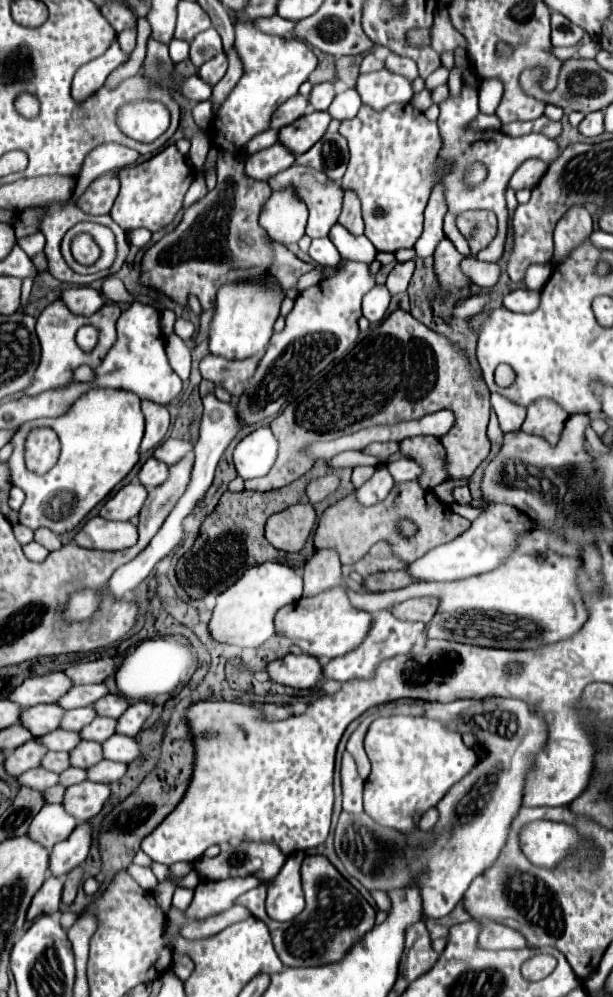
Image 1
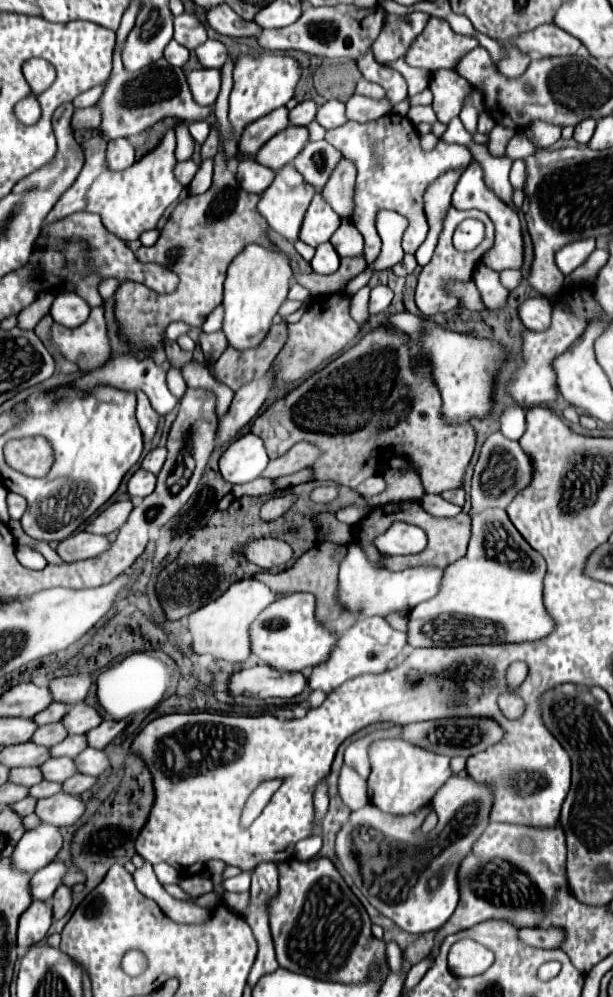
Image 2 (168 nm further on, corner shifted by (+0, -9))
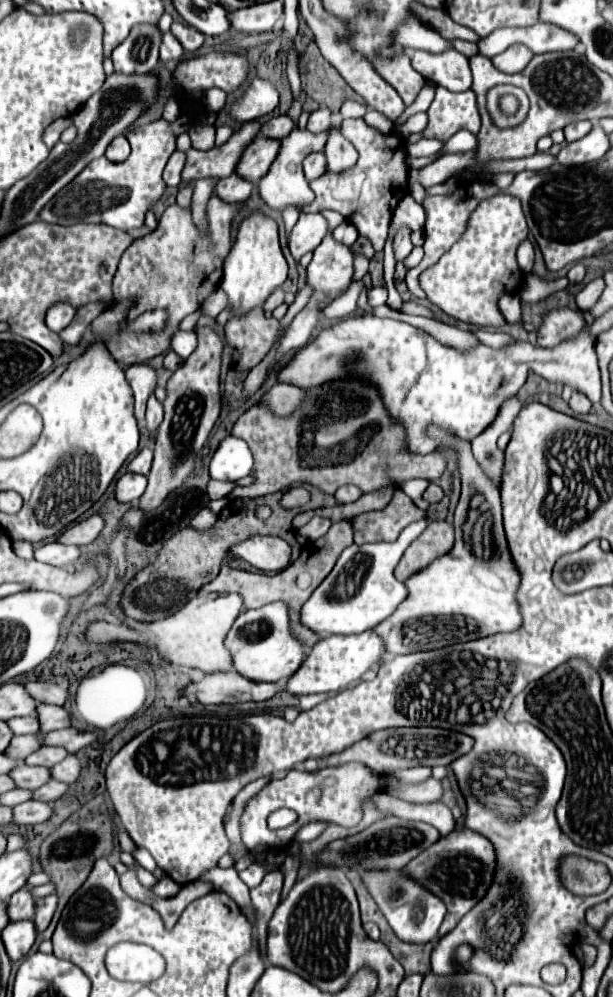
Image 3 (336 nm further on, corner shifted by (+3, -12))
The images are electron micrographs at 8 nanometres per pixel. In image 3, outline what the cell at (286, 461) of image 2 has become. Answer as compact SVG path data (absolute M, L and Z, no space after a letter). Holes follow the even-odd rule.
M211 479L207 485L207 496L210 500L226 497L238 485L235 482L223 482Z

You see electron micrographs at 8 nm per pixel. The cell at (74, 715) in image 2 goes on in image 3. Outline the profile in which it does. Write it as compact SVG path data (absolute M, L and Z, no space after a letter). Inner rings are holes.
M41 704L37 712L39 712L39 722L41 722L41 732L53 732L53 730L63 730L71 726L71 714L61 706Z

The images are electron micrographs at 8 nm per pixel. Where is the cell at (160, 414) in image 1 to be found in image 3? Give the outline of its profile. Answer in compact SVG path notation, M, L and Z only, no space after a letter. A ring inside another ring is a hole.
M135 364L125 370L127 382L135 394L135 418L141 424L145 420L145 404L149 394L155 390L155 370L145 364Z

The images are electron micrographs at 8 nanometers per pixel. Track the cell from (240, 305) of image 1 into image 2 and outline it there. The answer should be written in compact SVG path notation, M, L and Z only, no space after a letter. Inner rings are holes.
M246 245L240 255L230 263L224 283L224 333L232 347L254 347L264 339L272 317L288 295L288 283L292 277L290 261L282 251L272 251L262 245Z

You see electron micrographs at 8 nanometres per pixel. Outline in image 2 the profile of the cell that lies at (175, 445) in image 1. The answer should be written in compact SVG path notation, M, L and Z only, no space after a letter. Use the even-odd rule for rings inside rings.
M156 447L156 449L148 451L148 455L144 457L142 469L158 475L158 473L160 473L160 467L164 465L164 459L166 459L166 449L164 449L164 447Z

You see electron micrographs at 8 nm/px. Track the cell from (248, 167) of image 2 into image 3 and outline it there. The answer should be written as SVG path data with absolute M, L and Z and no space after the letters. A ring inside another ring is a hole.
M231 174L229 178L219 180L219 184L215 188L215 194L219 198L223 198L225 202L245 202L251 196L253 186L255 186L253 182L241 178L239 174Z

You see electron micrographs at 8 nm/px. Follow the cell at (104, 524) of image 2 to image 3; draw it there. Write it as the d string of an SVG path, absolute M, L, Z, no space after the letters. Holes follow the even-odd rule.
M93 514L91 518L67 528L59 538L57 542L61 544L75 544L75 546L85 546L85 544L91 544L103 530L105 526L105 520L99 516L99 514Z

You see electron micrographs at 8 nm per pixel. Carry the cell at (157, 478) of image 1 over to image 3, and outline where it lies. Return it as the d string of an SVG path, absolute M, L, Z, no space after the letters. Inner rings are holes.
M127 472L117 480L115 498L119 502L135 502L135 500L139 500L143 496L145 488L147 488L147 478L145 476Z

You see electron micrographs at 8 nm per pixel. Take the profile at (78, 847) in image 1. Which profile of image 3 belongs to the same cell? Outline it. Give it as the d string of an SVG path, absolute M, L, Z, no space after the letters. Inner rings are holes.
M25 886L19 892L15 892L9 898L9 920L23 920L23 918L33 918L35 912L35 898L31 894L31 888Z

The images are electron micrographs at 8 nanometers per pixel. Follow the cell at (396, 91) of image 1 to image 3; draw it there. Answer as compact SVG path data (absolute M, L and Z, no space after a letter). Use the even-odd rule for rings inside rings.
M291 132L289 136L285 136L281 140L281 152L279 152L277 160L273 162L269 174L265 178L261 178L261 182L259 182L259 196L273 212L281 214L287 206L293 206L293 208L297 208L297 212L303 212L303 208L309 206L309 202L313 202L313 190L309 188L309 184L303 176L301 160L311 152L321 152L327 142L327 136L329 136L329 132L321 132L321 134Z

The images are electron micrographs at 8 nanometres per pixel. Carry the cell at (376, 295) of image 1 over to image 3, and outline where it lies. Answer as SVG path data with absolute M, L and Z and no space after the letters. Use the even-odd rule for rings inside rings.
M371 288L367 292L367 298L371 306L381 306L387 302L387 288Z

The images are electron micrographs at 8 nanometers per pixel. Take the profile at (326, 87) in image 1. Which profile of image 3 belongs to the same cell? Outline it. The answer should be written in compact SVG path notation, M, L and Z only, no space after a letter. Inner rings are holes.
M281 114L281 116L275 116L271 120L265 122L265 126L261 128L261 134L267 136L267 138L285 138L291 134L291 130L295 128L295 122L293 118L289 118L287 114Z

